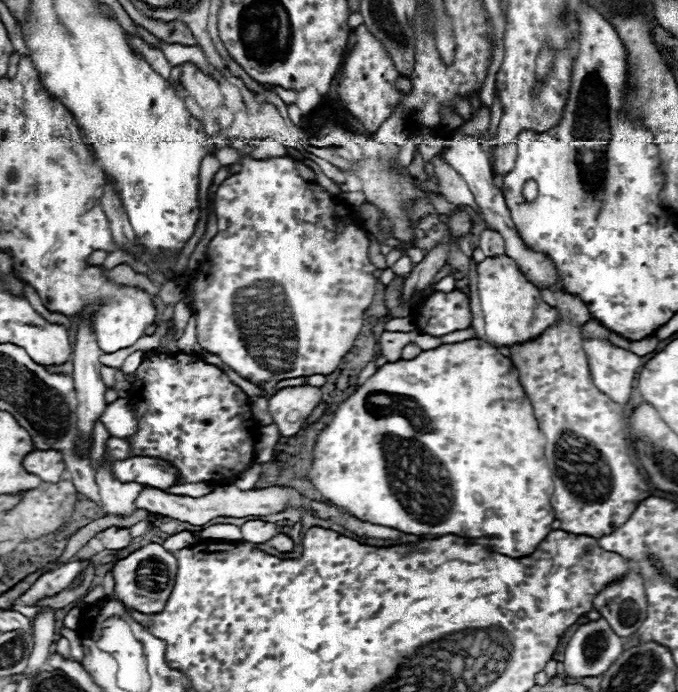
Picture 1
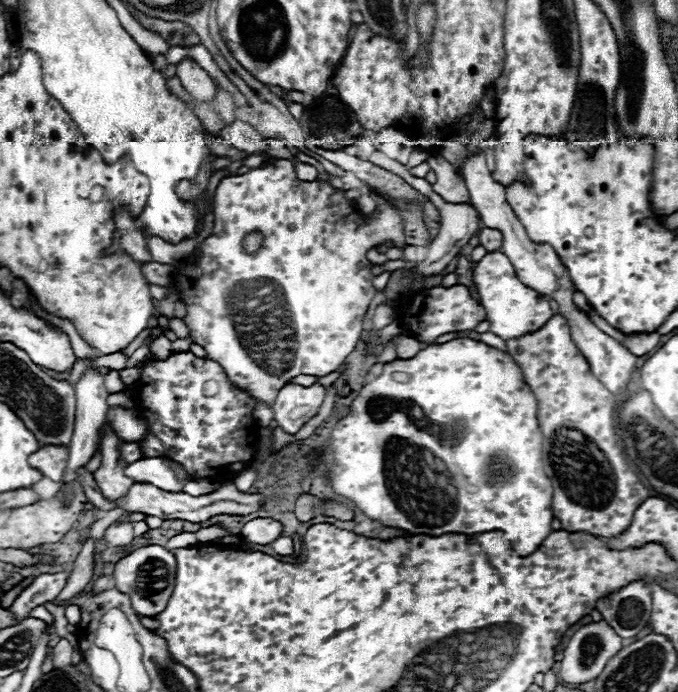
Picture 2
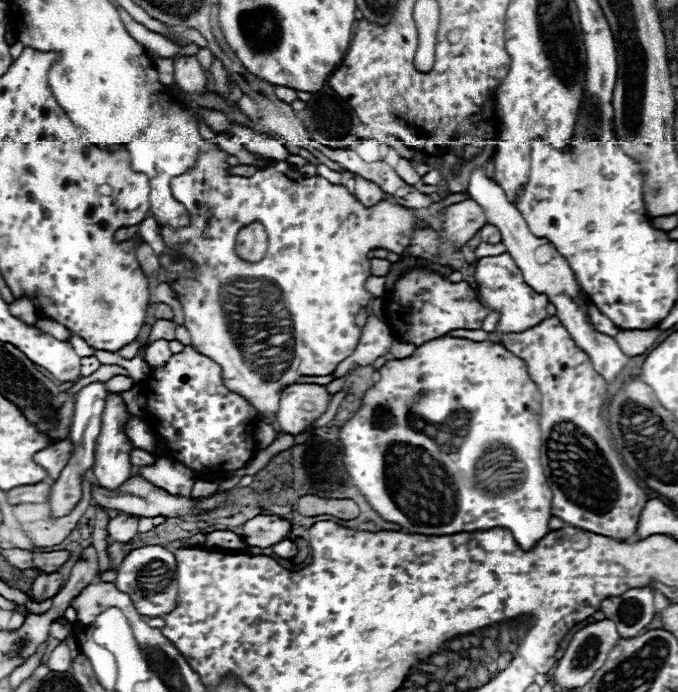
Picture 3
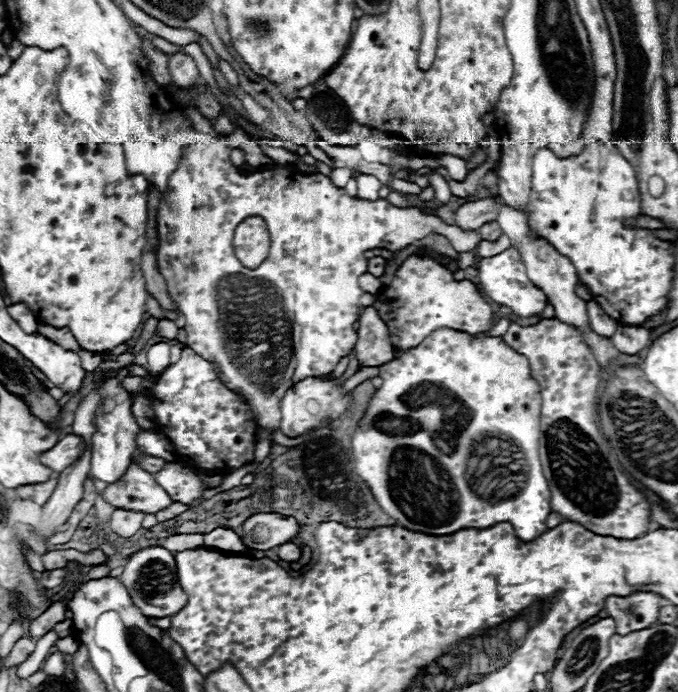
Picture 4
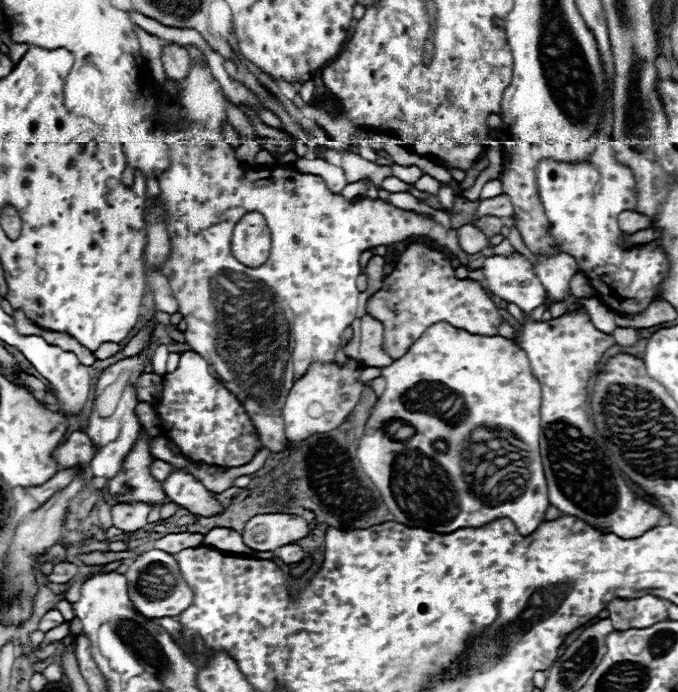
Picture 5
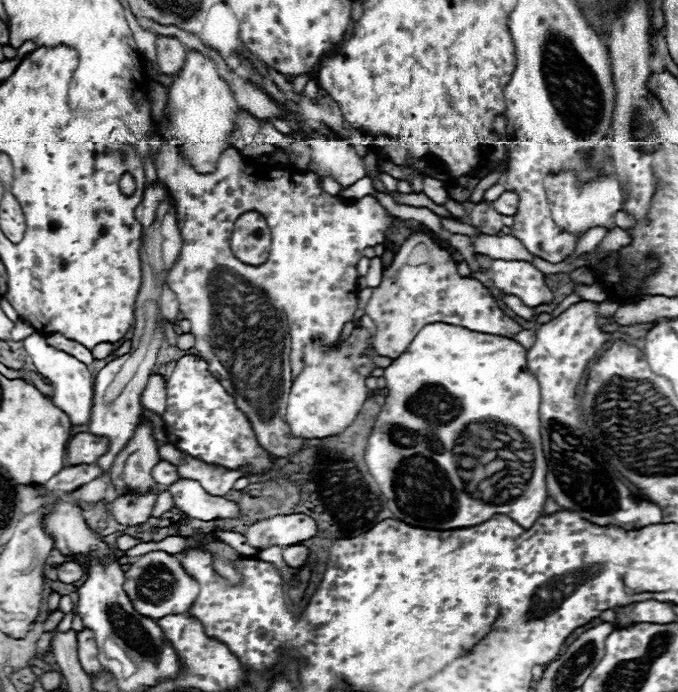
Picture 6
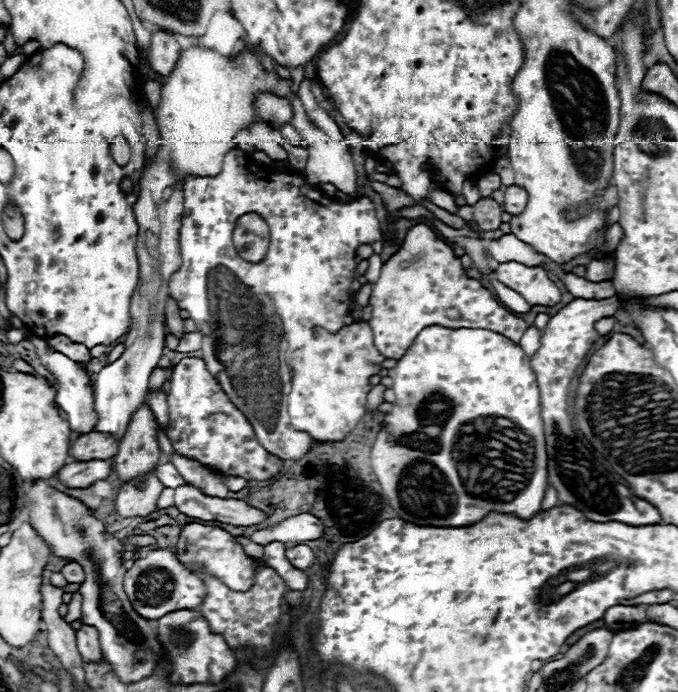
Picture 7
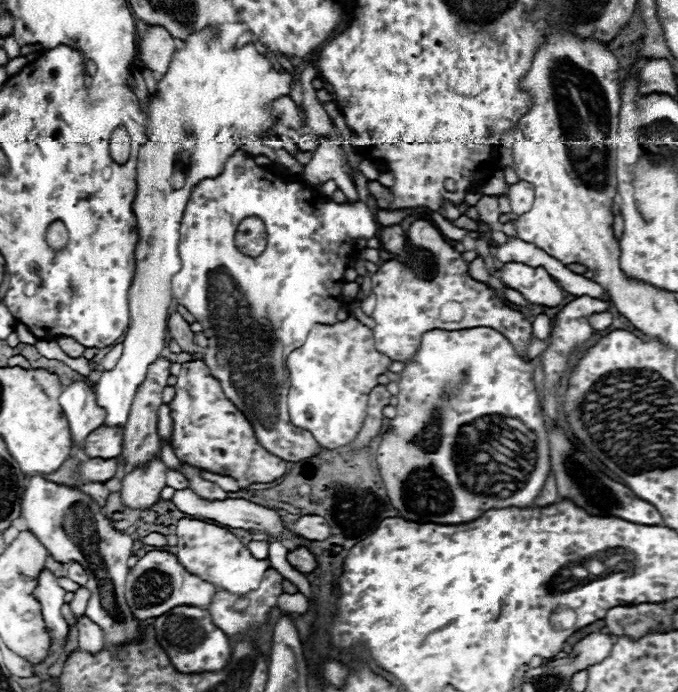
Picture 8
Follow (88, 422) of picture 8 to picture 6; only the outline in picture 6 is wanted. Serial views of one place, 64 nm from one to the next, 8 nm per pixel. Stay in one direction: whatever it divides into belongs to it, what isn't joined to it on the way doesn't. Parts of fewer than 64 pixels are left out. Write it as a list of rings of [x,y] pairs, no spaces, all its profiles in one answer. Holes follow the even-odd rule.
[[[36,334],[36,336],[28,336],[26,340],[22,340],[28,356],[32,358],[36,370],[50,380],[52,388],[54,388],[54,404],[64,410],[70,418],[70,422],[74,426],[82,426],[82,424],[88,424],[90,418],[92,418],[92,394],[94,394],[94,388],[92,388],[92,376],[86,368],[86,364],[78,362],[74,356],[66,354],[66,352],[60,352],[52,346],[46,344],[46,340]]]

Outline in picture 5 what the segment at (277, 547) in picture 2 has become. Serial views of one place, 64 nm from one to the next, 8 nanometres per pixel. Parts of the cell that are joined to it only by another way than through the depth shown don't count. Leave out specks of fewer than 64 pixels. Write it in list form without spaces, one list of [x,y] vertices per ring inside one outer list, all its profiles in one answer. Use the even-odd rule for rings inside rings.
[[[286,544],[276,550],[276,556],[286,564],[298,564],[304,560],[304,550],[298,544]]]

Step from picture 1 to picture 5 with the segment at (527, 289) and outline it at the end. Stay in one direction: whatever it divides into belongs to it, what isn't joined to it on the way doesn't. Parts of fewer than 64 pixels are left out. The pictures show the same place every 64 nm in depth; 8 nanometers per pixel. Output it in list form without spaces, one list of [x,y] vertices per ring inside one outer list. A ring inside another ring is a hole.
[[[514,254],[510,258],[490,256],[482,272],[492,294],[516,304],[524,312],[532,312],[546,300],[542,282],[534,274],[532,264],[522,254]]]

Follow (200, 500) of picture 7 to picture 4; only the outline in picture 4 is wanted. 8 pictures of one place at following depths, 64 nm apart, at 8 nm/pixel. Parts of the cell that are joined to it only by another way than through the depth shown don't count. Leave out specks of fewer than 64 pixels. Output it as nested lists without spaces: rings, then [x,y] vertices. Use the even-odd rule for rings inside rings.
[[[166,462],[160,474],[154,474],[156,482],[168,492],[174,502],[194,504],[202,498],[202,482],[196,470],[182,462]]]

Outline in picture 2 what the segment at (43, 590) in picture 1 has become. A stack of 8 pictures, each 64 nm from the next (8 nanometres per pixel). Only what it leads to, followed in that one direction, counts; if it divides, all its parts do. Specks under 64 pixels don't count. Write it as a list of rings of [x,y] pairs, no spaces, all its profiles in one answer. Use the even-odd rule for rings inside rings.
[[[58,572],[58,574],[40,574],[34,578],[34,582],[22,590],[22,594],[14,600],[14,604],[8,608],[18,620],[24,620],[30,616],[32,608],[44,604],[44,602],[54,602],[54,598],[60,594],[60,590],[66,586],[68,574]]]

